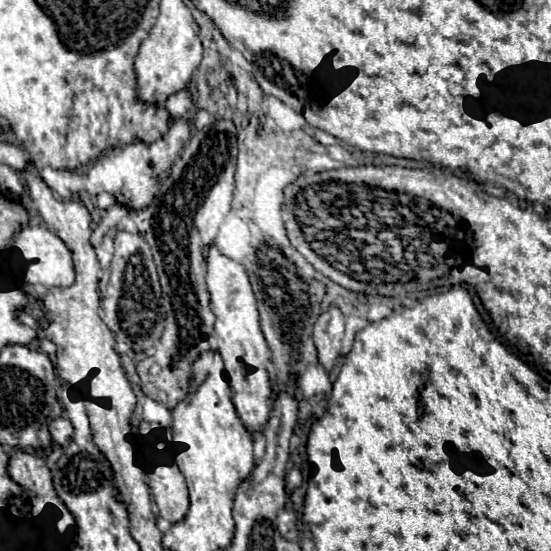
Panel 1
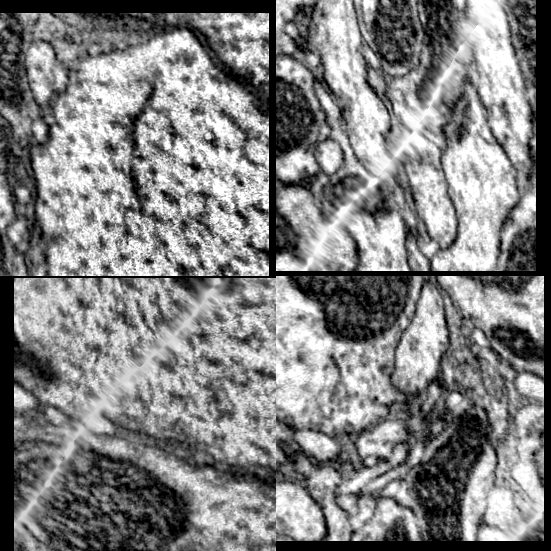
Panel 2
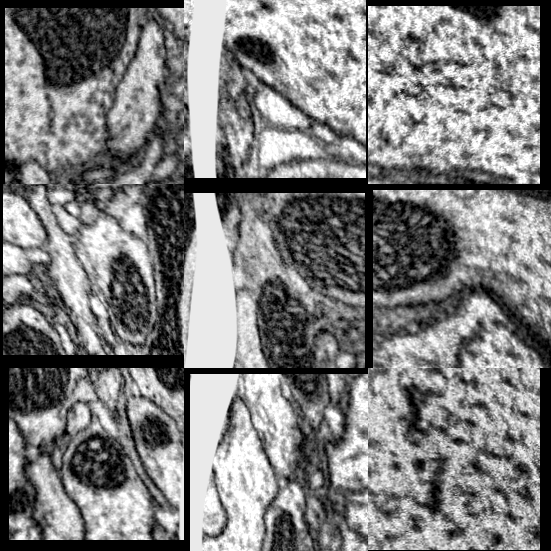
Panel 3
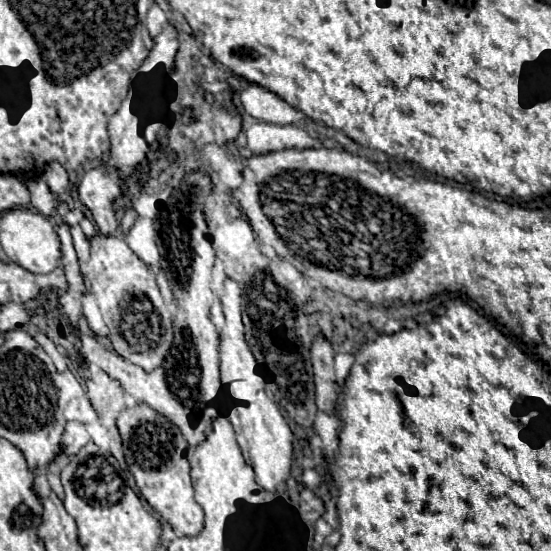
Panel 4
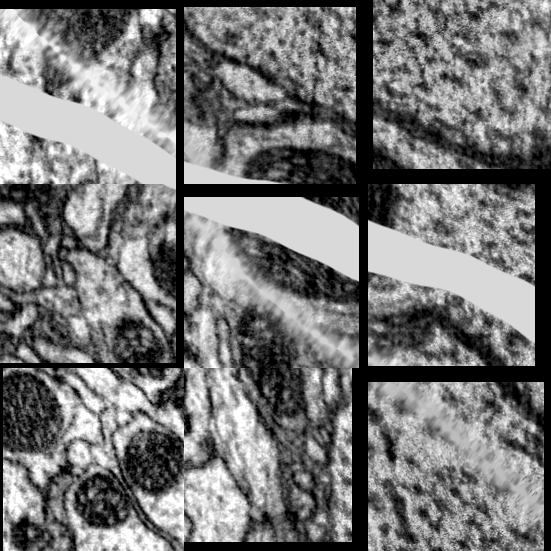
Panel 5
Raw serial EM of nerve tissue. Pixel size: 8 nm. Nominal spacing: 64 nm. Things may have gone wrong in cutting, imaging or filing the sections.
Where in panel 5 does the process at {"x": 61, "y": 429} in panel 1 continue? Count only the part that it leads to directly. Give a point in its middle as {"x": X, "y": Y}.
{"x": 79, "y": 456}

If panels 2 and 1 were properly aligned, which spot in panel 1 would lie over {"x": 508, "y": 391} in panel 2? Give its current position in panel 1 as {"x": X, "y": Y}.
{"x": 253, "y": 116}

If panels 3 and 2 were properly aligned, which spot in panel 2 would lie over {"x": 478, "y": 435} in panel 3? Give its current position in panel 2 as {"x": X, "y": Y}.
{"x": 178, "y": 168}

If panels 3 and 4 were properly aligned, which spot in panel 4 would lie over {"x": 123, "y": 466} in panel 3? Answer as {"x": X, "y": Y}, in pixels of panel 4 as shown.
{"x": 119, "y": 481}

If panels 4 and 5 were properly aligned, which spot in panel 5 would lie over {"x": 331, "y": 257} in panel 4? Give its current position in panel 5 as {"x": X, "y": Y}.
{"x": 309, "y": 286}

